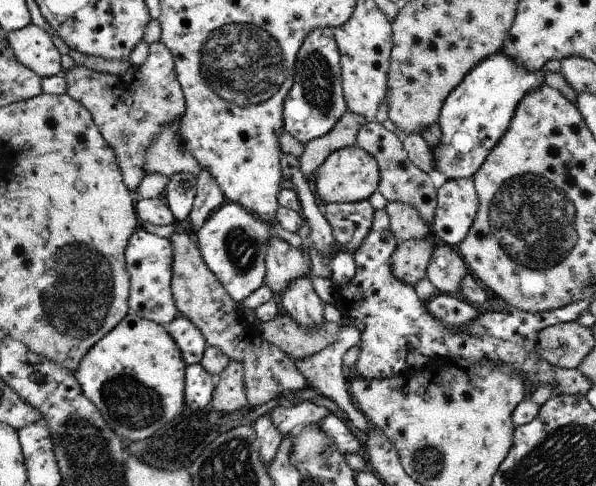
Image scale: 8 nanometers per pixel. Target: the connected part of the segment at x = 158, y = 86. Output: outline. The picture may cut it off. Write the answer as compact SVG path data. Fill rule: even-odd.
M161 40L149 46L147 59L138 66L131 65L122 74L108 74L75 64L65 71L66 94L81 102L92 114L103 139L116 153L124 182L131 192L140 187L146 170L146 154L154 140L186 112L186 99L177 77L174 55Z

